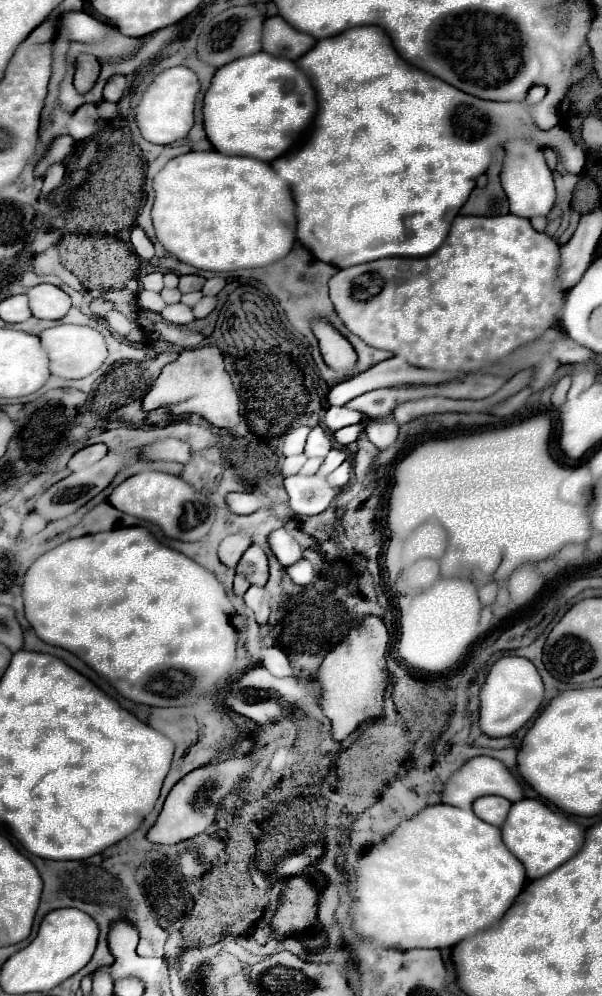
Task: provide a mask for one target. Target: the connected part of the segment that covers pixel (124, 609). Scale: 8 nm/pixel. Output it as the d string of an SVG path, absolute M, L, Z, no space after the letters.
M122 527L122 529L108 531L108 533L84 535L84 537L70 539L70 541L54 547L52 551L44 553L42 557L38 557L30 565L30 569L28 569L26 577L24 577L22 597L24 597L26 619L30 621L30 625L34 627L36 635L42 641L74 653L86 665L90 665L98 675L102 675L106 681L110 681L120 695L124 695L126 699L132 699L136 703L144 703L144 705L152 705L152 707L178 707L178 705L192 703L190 697L188 699L182 699L182 697L162 697L162 695L158 695L158 693L154 693L150 689L150 683L158 675L162 675L162 673L166 673L170 669L188 673L194 679L194 693L198 693L198 695L206 695L210 691L216 691L216 685L222 679L226 679L226 677L232 675L232 669L234 669L234 663L236 663L236 629L230 623L230 615L234 615L234 605L228 599L222 583L216 579L214 573L210 573L208 569L204 569L202 565L198 565L194 559L190 559L190 557L186 557L186 555L182 555L182 553L178 553L178 551L162 545L146 527Z

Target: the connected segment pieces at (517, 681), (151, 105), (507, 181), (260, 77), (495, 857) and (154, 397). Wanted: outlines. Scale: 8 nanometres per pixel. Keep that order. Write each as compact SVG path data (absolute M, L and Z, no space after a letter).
M502 657L496 661L480 691L480 729L488 737L510 737L524 727L544 701L544 683L532 661L524 657Z
M172 67L162 71L146 89L142 101L136 107L136 123L142 131L142 137L158 145L170 145L174 141L184 139L194 125L194 107L198 91L200 91L200 81L192 69Z
M512 141L506 145L506 159L504 167L500 173L502 187L508 195L510 201L510 213L518 217L548 217L554 201L556 201L556 187L554 187L554 177L552 171L548 169L542 151L528 141Z
M254 53L250 57L242 57L224 65L216 71L210 89L204 95L204 129L216 151L228 155L250 155L262 161L272 161L284 155L292 145L296 145L294 135L304 135L316 113L316 93L310 85L310 79L302 69L298 69L296 61L282 57L264 57L270 53Z
M432 805L404 821L380 845L368 849L358 861L358 913L356 929L382 949L452 949L472 933L498 921L526 885L522 863L502 845L498 827L476 817L472 809Z
M198 347L198 349L184 349L176 361L168 363L160 377L152 383L152 389L142 401L146 411L168 407L174 415L190 415L198 413L206 421L216 427L234 429L240 421L240 395L232 383L230 373L224 365L224 355L218 347Z

